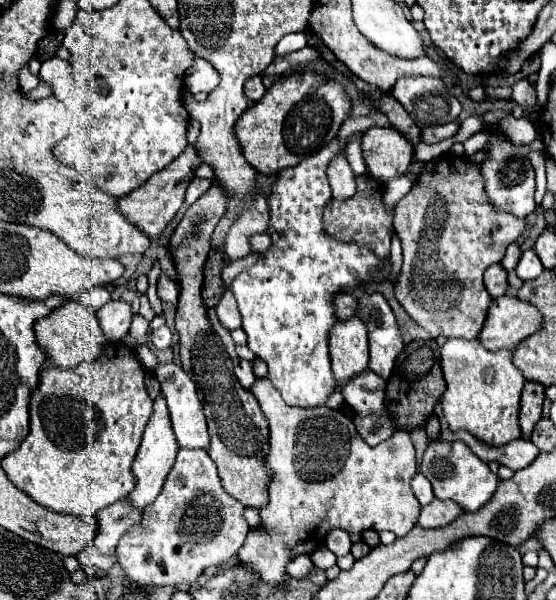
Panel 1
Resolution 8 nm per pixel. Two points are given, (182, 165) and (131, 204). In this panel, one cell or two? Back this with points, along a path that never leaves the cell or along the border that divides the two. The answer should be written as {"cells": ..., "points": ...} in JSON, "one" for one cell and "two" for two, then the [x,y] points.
{"cells":"one","points":[[155,205]]}

